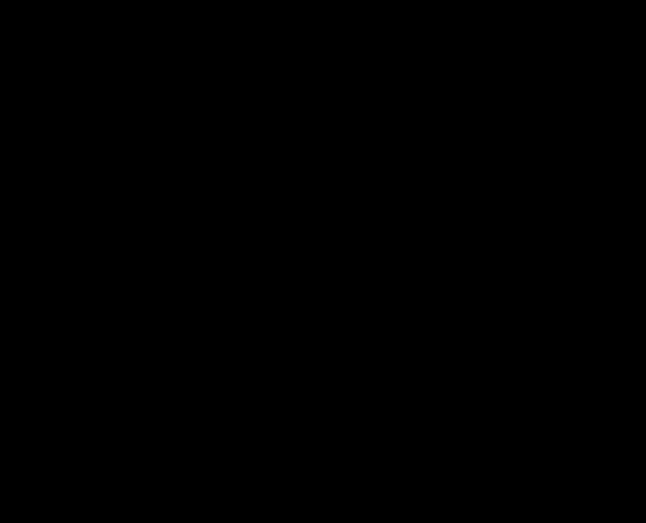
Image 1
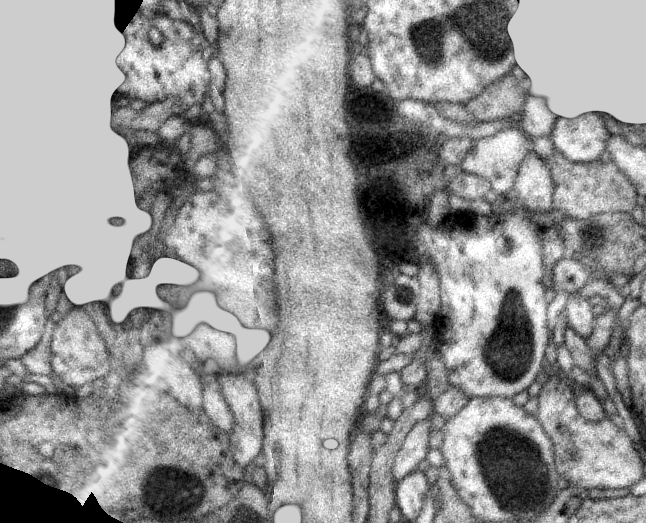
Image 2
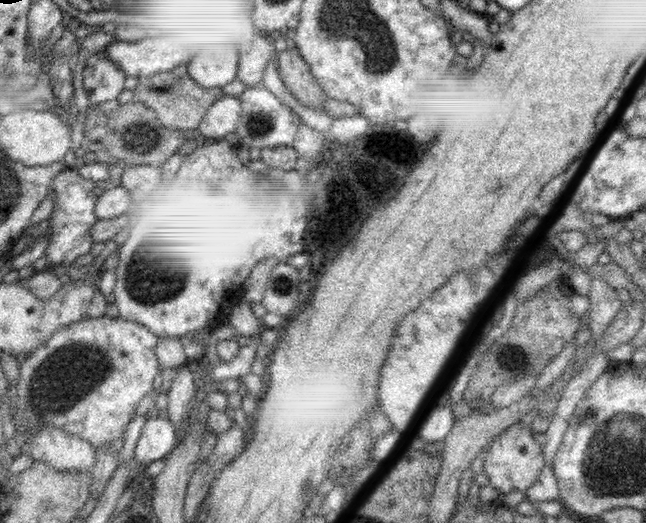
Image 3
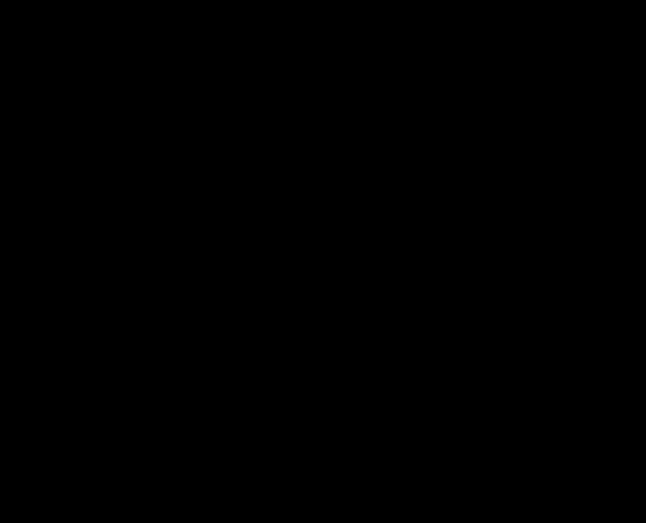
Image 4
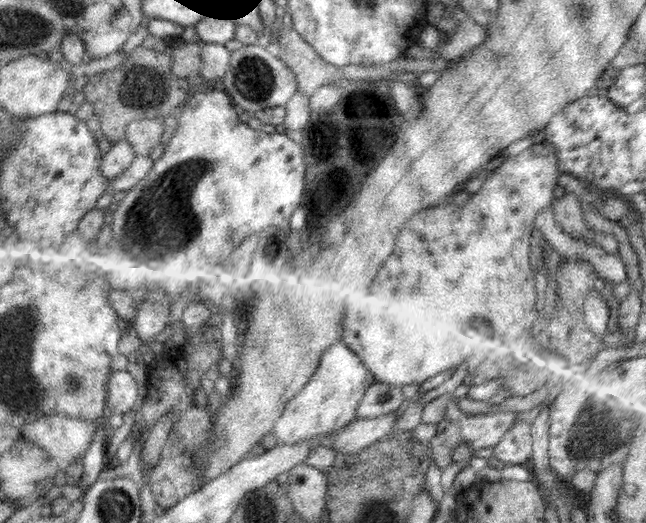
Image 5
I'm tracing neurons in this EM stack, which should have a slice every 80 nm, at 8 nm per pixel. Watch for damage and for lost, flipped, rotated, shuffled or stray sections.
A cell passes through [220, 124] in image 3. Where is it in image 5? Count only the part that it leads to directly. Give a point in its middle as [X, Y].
[215, 59]

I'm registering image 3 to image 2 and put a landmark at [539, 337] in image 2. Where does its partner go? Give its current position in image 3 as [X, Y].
[131, 246]

